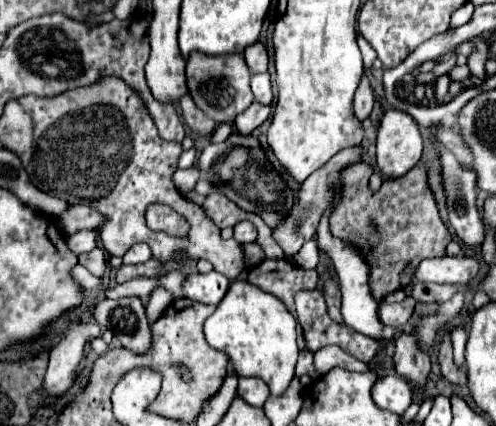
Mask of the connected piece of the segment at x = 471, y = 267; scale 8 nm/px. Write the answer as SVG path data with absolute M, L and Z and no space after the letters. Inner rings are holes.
M442 256L442 258L430 258L430 260L422 260L422 262L420 262L412 286L414 286L416 282L422 282L422 280L424 280L424 282L436 282L436 284L456 284L456 286L464 286L464 284L472 282L472 280L476 278L476 274L478 274L478 260L476 260L476 258L470 258L470 256L454 256L454 258L452 258L452 256Z

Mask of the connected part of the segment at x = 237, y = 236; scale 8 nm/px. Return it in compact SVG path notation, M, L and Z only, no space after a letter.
M238 222L234 226L234 240L240 242L240 244L248 244L248 242L254 242L256 240L256 228L252 222Z

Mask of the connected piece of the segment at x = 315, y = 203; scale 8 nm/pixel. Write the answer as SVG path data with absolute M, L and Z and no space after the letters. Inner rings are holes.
M354 146L354 148L346 148L346 150L342 150L338 156L330 158L330 162L326 162L322 168L318 168L314 174L310 174L310 176L306 178L306 182L304 182L304 186L302 186L302 190L300 190L300 194L298 194L298 200L296 200L296 204L294 204L294 210L286 216L286 220L282 222L282 226L278 226L278 228L274 230L274 238L276 238L276 242L282 246L286 258L292 260L292 256L302 248L302 244L308 242L310 238L314 238L316 228L318 228L318 222L320 222L320 216L322 216L322 212L326 210L326 206L330 204L330 186L340 186L338 178L340 178L342 166L354 164L354 162L358 162L360 158L362 158L360 146L358 146L358 148L356 148L356 146Z

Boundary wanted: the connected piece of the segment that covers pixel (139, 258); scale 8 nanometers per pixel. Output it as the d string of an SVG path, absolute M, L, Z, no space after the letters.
M134 244L126 254L124 254L124 264L142 264L152 256L150 248L146 244Z

